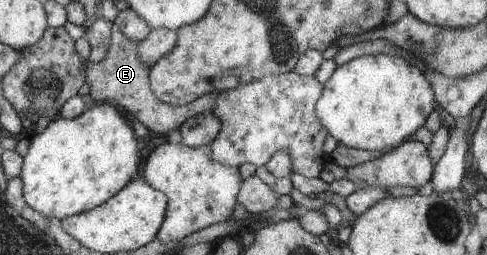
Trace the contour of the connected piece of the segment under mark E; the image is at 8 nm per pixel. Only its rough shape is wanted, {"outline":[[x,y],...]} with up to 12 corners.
{"outline":[[113,23],[109,48],[87,62],[90,96],[156,134],[212,113],[220,91],[162,102],[138,41]]}

